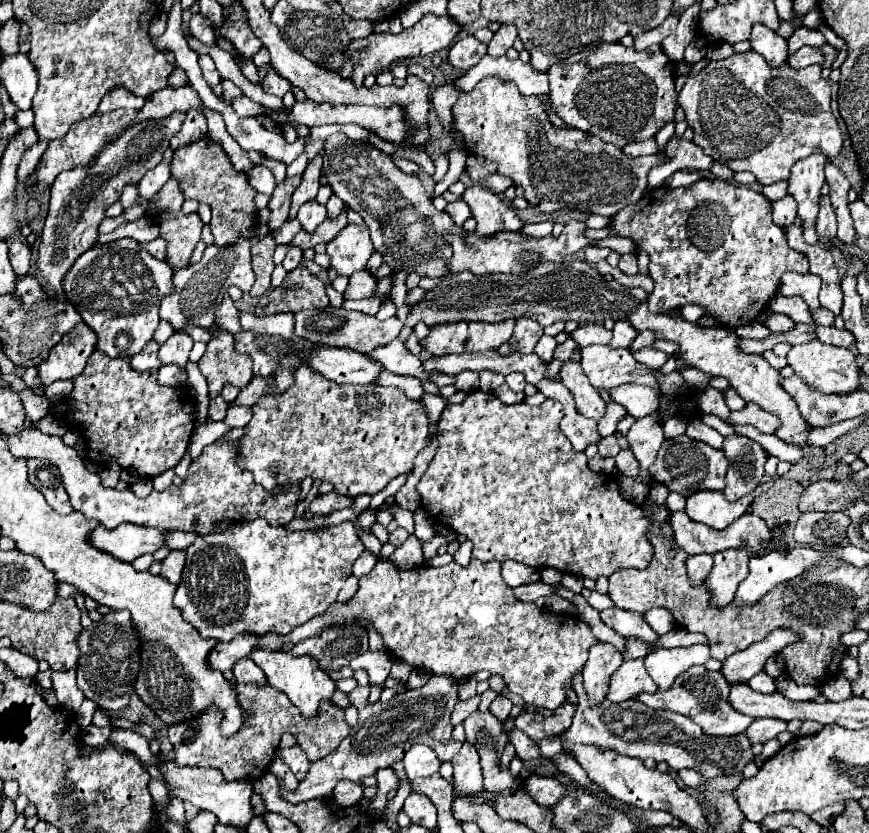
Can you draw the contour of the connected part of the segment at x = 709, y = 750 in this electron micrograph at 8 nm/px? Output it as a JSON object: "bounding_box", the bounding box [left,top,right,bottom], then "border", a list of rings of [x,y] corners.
{"bounding_box":[535,697,753,779],"border":[[[587,697],[579,699],[577,711],[573,715],[571,727],[565,733],[547,737],[543,741],[535,741],[539,747],[541,759],[551,759],[555,755],[567,755],[565,745],[581,743],[595,745],[599,749],[611,749],[613,753],[621,753],[627,757],[637,757],[641,761],[655,759],[657,763],[665,761],[673,771],[683,767],[699,771],[703,777],[711,779],[717,775],[733,775],[741,773],[743,767],[753,761],[751,743],[747,737],[707,737],[699,725],[695,725],[689,717],[671,713],[671,711],[653,711],[637,699],[629,699],[623,703],[603,701],[599,707],[591,709]]]}

